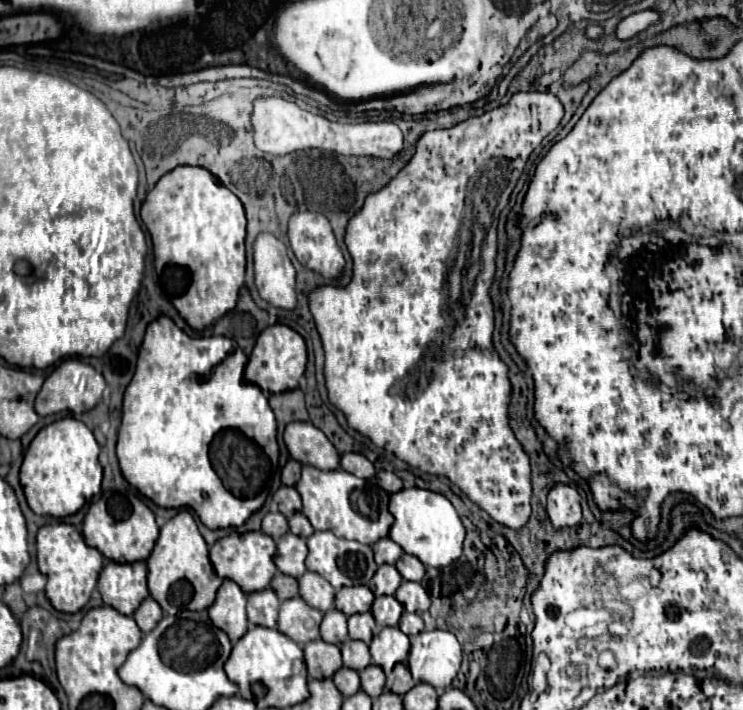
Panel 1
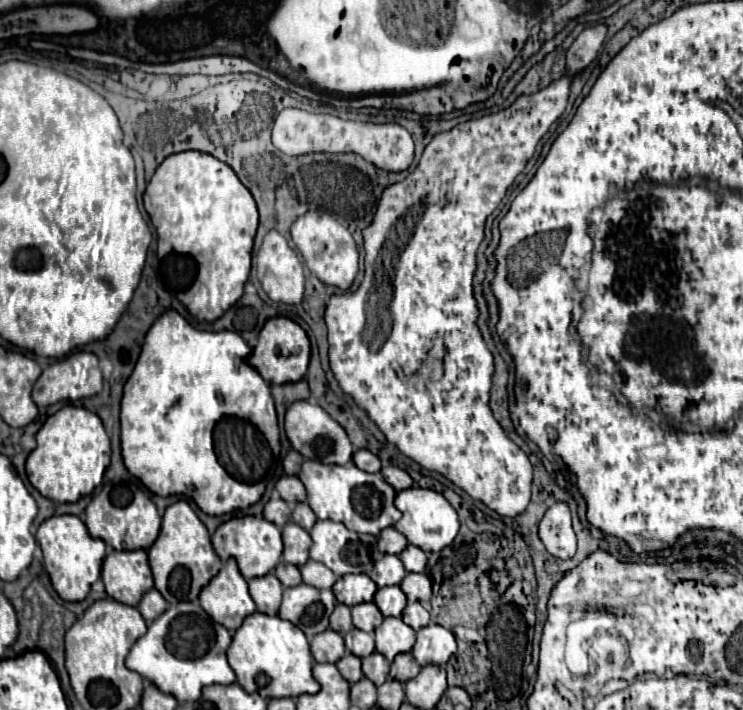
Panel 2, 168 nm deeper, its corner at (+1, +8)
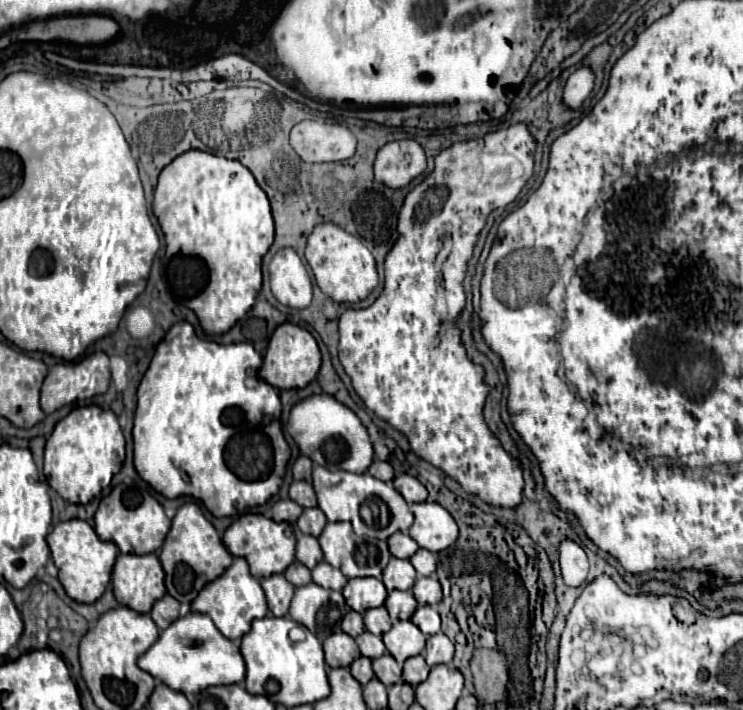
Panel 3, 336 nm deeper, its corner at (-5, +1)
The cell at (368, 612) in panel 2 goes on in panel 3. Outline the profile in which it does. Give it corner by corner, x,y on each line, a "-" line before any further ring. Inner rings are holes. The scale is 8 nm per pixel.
384,606
380,608
372,608
372,610
366,610
364,612
364,626
368,632
376,634
376,636
382,636
390,630
392,622
390,622
390,616
388,616
388,610

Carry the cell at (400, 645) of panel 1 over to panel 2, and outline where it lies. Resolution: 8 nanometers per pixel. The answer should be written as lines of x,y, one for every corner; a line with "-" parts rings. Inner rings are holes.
386,617
382,625
376,629
376,651
382,653
390,663
398,653
410,651
414,641
414,629
406,625
400,617

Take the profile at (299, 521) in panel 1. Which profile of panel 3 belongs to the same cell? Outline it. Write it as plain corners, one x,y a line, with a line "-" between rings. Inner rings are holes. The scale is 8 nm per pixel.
304,508
302,516
298,518
296,526
304,532
304,534
312,534
312,536
320,536
320,532
326,526
326,514
320,508

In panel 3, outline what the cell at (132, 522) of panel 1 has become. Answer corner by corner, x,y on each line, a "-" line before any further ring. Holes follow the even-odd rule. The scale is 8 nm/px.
118,484
100,502
96,510
96,534
102,540
114,542
124,554
150,554
162,548
162,542
170,530
170,518
166,518
162,504
150,496
150,492
136,486

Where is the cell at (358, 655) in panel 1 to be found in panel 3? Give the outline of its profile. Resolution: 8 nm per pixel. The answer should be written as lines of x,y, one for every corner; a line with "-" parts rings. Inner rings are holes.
364,630
360,636
356,636
356,644
360,648
360,654
366,658
380,658
386,652
386,646
380,636
374,636
372,632

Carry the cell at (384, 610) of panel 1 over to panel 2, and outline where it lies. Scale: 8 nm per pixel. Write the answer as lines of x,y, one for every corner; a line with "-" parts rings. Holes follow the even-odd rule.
398,585
382,587
374,595
374,603
378,605
384,617
400,617
402,609
406,607
406,595

